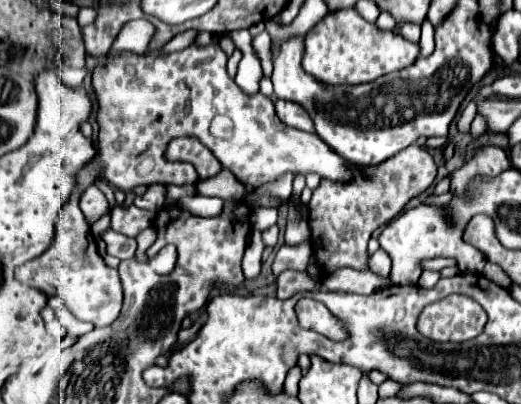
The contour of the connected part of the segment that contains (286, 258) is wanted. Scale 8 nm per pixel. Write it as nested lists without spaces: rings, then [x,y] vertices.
[[[307,241],[298,245],[298,247],[282,245],[282,247],[278,249],[276,259],[274,259],[272,271],[274,271],[274,275],[280,275],[282,271],[288,271],[288,269],[306,271],[311,254],[312,248]]]

